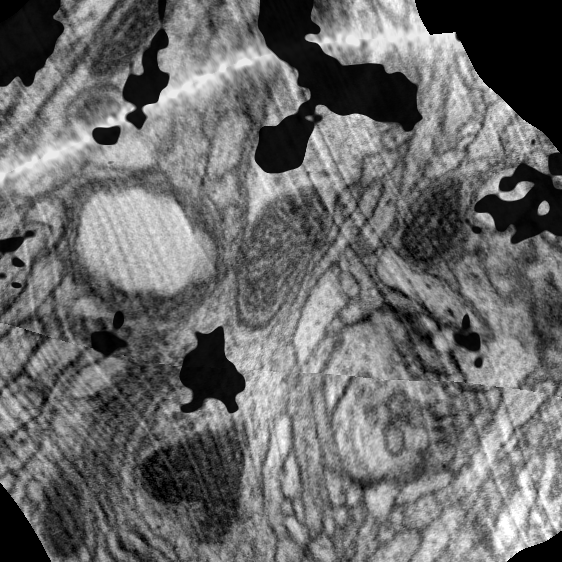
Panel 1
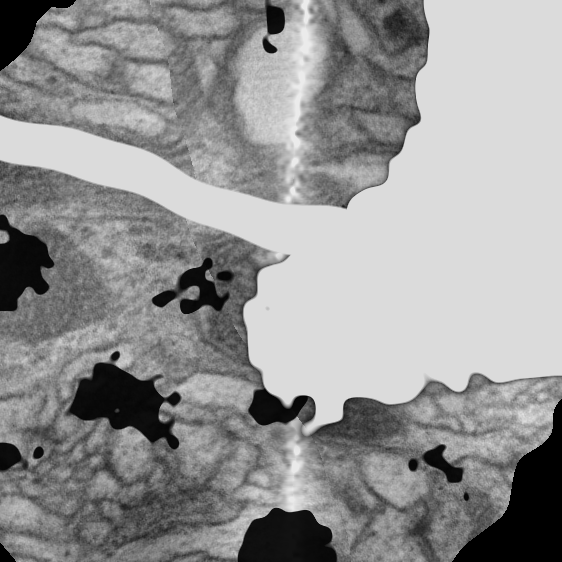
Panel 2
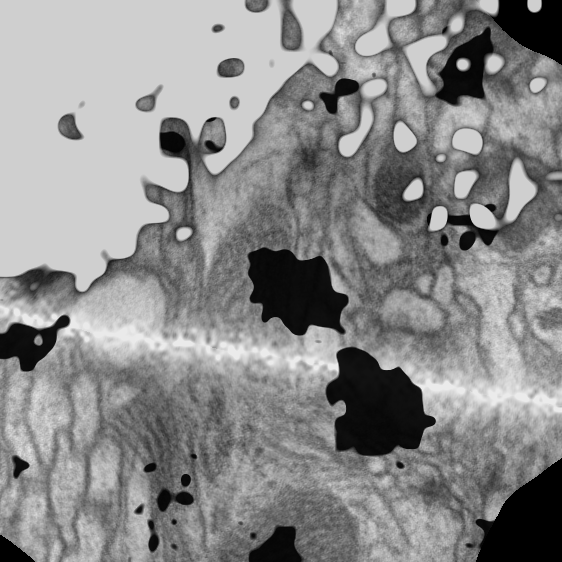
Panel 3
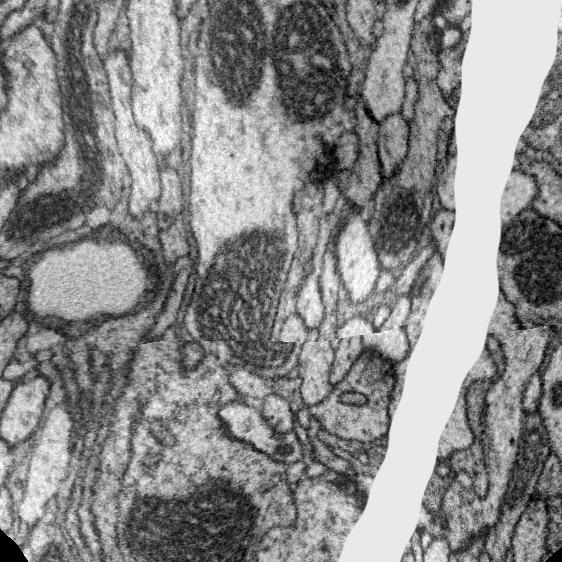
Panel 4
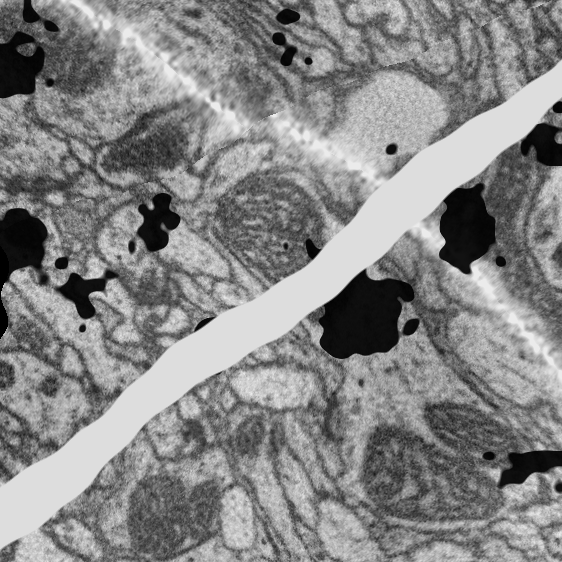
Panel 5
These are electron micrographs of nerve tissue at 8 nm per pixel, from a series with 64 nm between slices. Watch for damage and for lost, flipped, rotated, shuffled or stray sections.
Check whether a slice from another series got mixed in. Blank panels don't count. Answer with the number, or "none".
none

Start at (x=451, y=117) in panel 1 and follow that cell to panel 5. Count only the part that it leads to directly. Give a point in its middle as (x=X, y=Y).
(x=435, y=557)

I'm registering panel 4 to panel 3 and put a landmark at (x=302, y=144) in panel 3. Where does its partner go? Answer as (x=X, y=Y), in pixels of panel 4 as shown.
(x=316, y=151)

